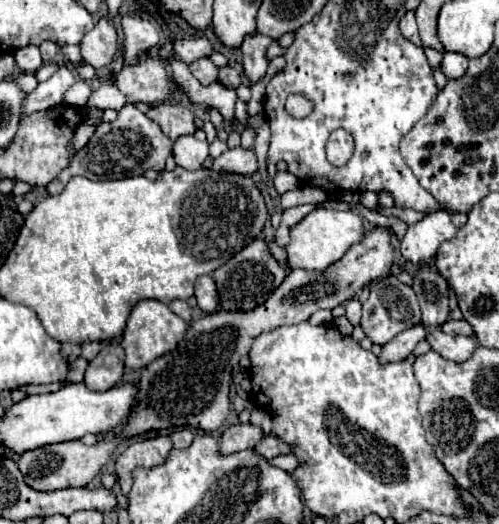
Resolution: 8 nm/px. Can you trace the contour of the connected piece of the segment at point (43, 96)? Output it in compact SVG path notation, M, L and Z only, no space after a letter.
M61 66L47 82L39 82L39 86L25 98L25 114L33 114L37 110L53 108L61 104L63 94L77 82L73 70Z

